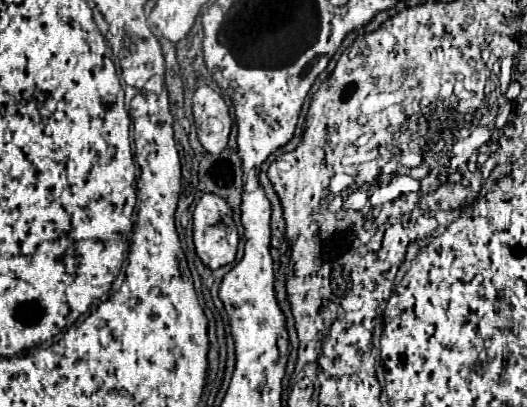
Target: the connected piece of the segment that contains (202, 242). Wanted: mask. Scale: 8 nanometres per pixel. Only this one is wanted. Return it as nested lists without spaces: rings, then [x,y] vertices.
[[[204,194],[200,198],[200,202],[194,210],[194,246],[196,246],[198,258],[210,270],[226,266],[236,258],[238,230],[236,230],[236,224],[232,220],[232,210],[224,198],[220,198],[216,194]]]

